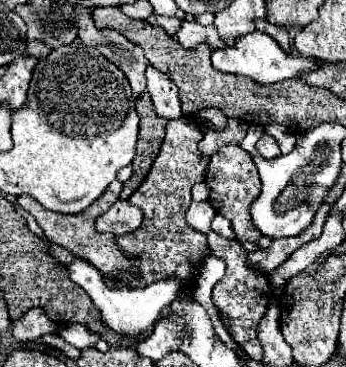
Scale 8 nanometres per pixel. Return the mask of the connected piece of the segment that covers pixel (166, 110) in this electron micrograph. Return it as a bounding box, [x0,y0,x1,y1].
[146,65,182,121]

